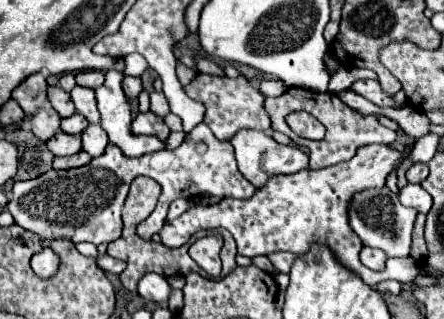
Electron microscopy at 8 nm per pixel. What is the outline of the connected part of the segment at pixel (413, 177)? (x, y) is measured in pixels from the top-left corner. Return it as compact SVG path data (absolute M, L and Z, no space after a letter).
M414 163L414 165L408 169L406 177L408 177L410 183L422 183L422 181L428 177L428 165L424 165L424 163Z

